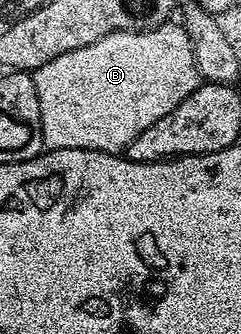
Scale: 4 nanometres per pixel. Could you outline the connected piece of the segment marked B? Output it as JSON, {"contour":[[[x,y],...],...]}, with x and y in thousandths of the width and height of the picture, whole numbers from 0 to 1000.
{"contour":[[[689,66],[664,72],[656,84],[631,84],[606,96],[465,96],[411,114],[411,126],[394,126],[386,138],[344,138],[328,150],[245,162],[245,174],[212,174],[212,186],[195,186],[195,198],[162,198],[149,216],[133,219],[133,231],[145,246],[145,281],[162,281],[162,341],[170,344],[183,428],[228,449],[394,449],[398,455],[502,461],[560,410],[593,401],[593,389],[610,389],[610,377],[631,377],[639,365],[660,365],[660,353],[676,353],[676,341],[701,341],[710,329],[726,329],[726,317],[743,317],[743,305],[759,305],[759,293],[776,293],[776,281],[805,275],[817,254],[838,249],[838,234],[817,219],[809,198],[793,114],[768,99],[768,87],[747,69],[718,69]]]}

